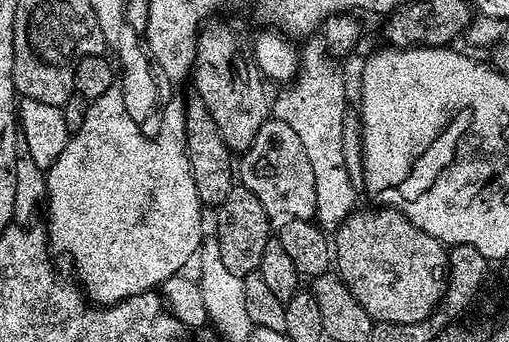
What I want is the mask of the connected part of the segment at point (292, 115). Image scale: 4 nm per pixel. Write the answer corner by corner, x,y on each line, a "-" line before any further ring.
312,34
303,44
297,77
291,86
285,87
288,89
273,97
271,115
273,119
287,123
299,135
316,183
316,222
323,231
334,232
356,206
356,194
350,178
352,172
346,165
342,146
342,122
348,109
346,84
321,35

